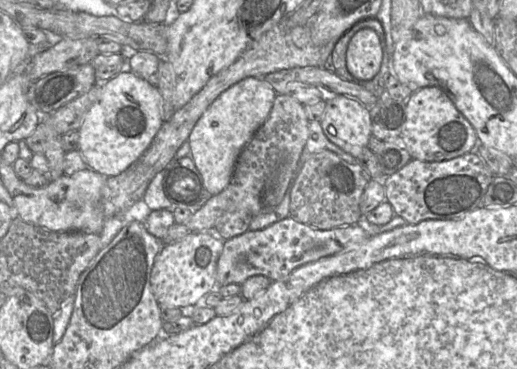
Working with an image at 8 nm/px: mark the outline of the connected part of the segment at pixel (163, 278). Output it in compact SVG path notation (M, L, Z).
M201 231L164 245L151 271L151 286L158 303L162 307L178 308L199 305L202 299L217 288L217 261L223 244L224 240L220 237L212 237Z

